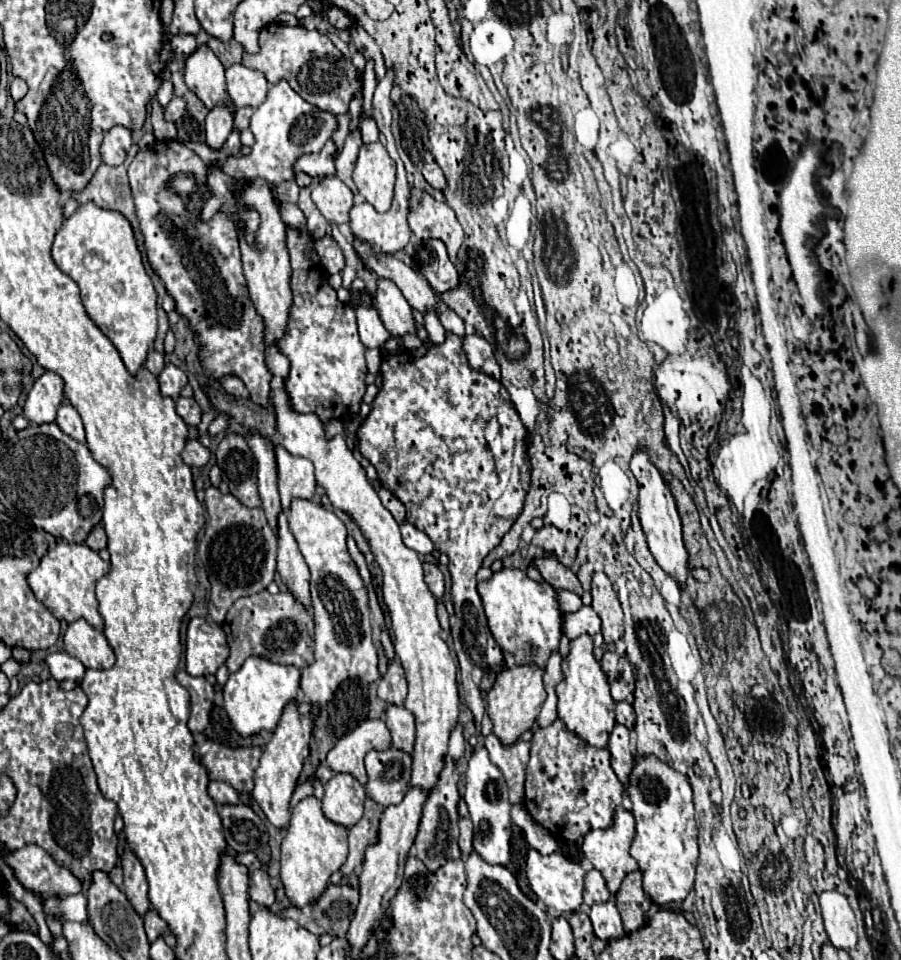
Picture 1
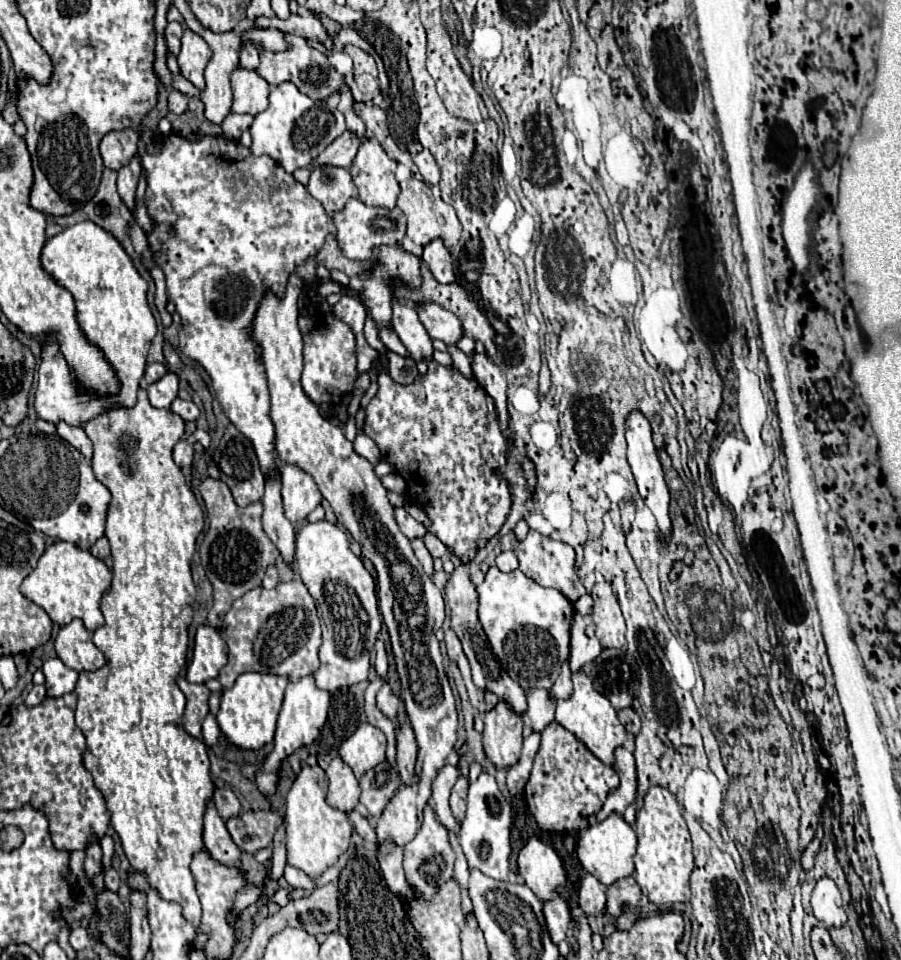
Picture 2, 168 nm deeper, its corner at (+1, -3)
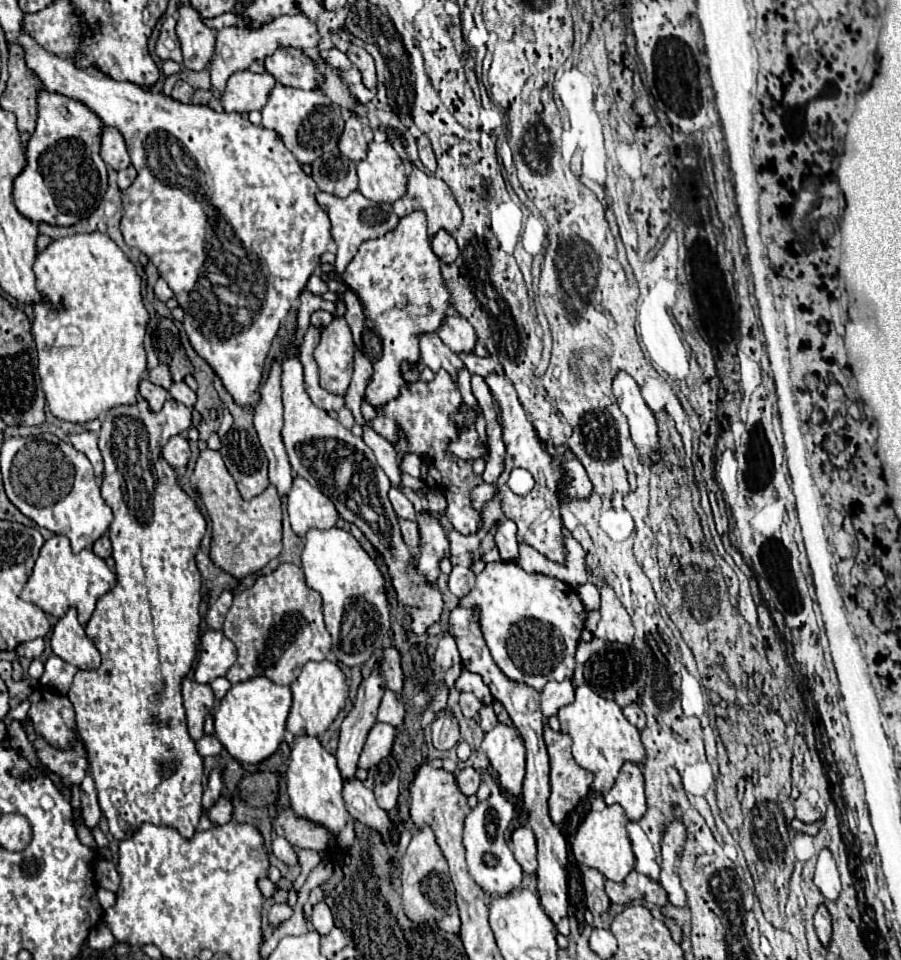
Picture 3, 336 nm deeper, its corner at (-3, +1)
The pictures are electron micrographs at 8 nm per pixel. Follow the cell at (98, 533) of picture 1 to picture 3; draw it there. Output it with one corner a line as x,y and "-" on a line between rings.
102,535
102,537
100,537
96,543
94,543
92,551
94,551
98,557
102,557
102,559
110,557
110,555
112,555
112,545
110,545
110,539
108,539
108,535

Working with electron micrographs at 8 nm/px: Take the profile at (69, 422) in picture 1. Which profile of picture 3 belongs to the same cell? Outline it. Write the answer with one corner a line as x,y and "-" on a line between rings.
76,433
76,435
70,435
70,443
90,459
96,479
102,481
102,477
104,477
104,463
102,463
102,455
100,455
100,449
98,449
96,435
94,433

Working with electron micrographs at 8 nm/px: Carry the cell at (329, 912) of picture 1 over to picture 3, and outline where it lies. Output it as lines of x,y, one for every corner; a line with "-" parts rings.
274,903
272,907
270,907
270,911
268,911
268,921
272,923
272,925
280,925
280,923
284,923
286,919
290,919
292,917
292,907
290,905
278,905
278,903

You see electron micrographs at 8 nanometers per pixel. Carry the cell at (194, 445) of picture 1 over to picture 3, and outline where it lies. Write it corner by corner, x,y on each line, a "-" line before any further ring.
170,437
168,443
162,447
162,457
168,461
170,467
184,467
190,461
190,445
182,437

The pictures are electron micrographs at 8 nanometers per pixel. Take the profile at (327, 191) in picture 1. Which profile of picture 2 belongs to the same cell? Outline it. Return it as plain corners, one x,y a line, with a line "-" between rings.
318,167
312,169
308,183
308,193
322,203
328,215
334,215
344,209
348,199
358,195
358,189
348,173
342,167

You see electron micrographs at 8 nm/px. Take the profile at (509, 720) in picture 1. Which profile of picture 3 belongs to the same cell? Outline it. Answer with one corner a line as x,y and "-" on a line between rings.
498,723
496,729
484,735
482,751
488,755
500,787
510,795
522,793
524,779
524,743
516,729

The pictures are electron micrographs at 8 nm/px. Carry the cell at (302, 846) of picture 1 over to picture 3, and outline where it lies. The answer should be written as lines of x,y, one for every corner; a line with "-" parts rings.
310,735
294,737
290,763
286,769
286,785
288,785
288,797
296,815
306,815
306,819
314,819
316,823
326,823
326,827
330,827
334,835
338,835
344,829
350,815
342,799
340,769
336,765
336,757
330,755
320,745
318,737
310,737

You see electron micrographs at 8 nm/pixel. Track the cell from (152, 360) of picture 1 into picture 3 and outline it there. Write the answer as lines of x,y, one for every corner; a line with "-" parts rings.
158,365
156,369
152,369
152,371
148,373
148,379
150,379
154,385
164,387
164,389
170,389
170,385
172,385
170,371
168,371
168,367
162,367
162,365

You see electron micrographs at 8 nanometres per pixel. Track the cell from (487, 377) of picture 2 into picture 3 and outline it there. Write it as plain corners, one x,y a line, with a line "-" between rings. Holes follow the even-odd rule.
492,373
492,375
486,377
486,383
490,387
490,393
492,393
494,401
498,401
498,417
500,417
500,425
502,425
502,431
504,431
504,445
506,445
504,471
502,471
502,475
498,479
498,495
500,495
502,511
504,511
504,515
508,519
512,519
518,525
518,543
526,543
526,545
534,547
538,553
542,553
544,557
548,557
550,561
564,565
566,553
564,553
564,543
562,543
560,499
564,499
566,495
568,497
576,497
576,499
588,499
592,495
592,483
590,483
584,467
580,465
580,461
572,459
574,455
572,455
570,449
566,449
564,455
560,457
562,463
566,461
562,467
554,467
552,465
552,455
548,453
546,443
540,441
534,425
528,421
526,413
522,411
522,405
518,401
518,397
514,397
516,391
514,391
514,387
510,387
512,381
508,381
508,377
-
568,457
570,457
570,461
568,461
-
516,467
528,469
536,479
534,489
524,497
512,493
510,487
506,485
510,471
516,469
-
564,473
570,475
568,483
562,481
-
562,489
564,489
564,493
562,493

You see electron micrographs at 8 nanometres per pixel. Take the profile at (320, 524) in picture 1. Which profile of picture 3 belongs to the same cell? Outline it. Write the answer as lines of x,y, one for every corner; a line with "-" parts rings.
338,527
318,531
312,529
306,535
306,547
302,553
302,567
306,573
306,583
314,591
322,595
324,601
324,621
326,629
332,635
332,651
338,661
346,665
362,665
366,663
372,655
378,655
382,651
384,639
390,635
390,607
386,601
386,589
384,589
384,577
372,557
362,549
358,539

